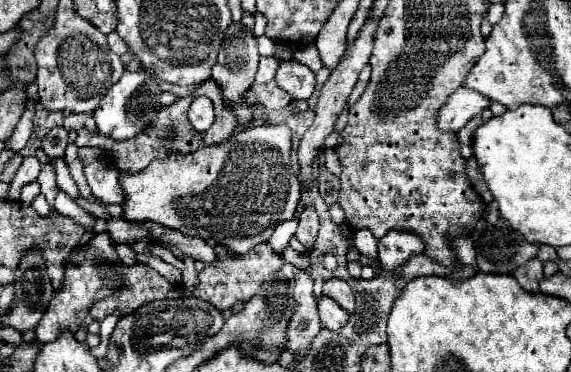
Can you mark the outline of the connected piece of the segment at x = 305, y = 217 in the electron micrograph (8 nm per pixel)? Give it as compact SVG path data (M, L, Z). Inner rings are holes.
M306 205L304 211L300 213L300 223L298 223L298 229L296 229L294 235L298 237L300 243L314 245L316 233L318 233L318 215L316 215L316 209L312 205Z

